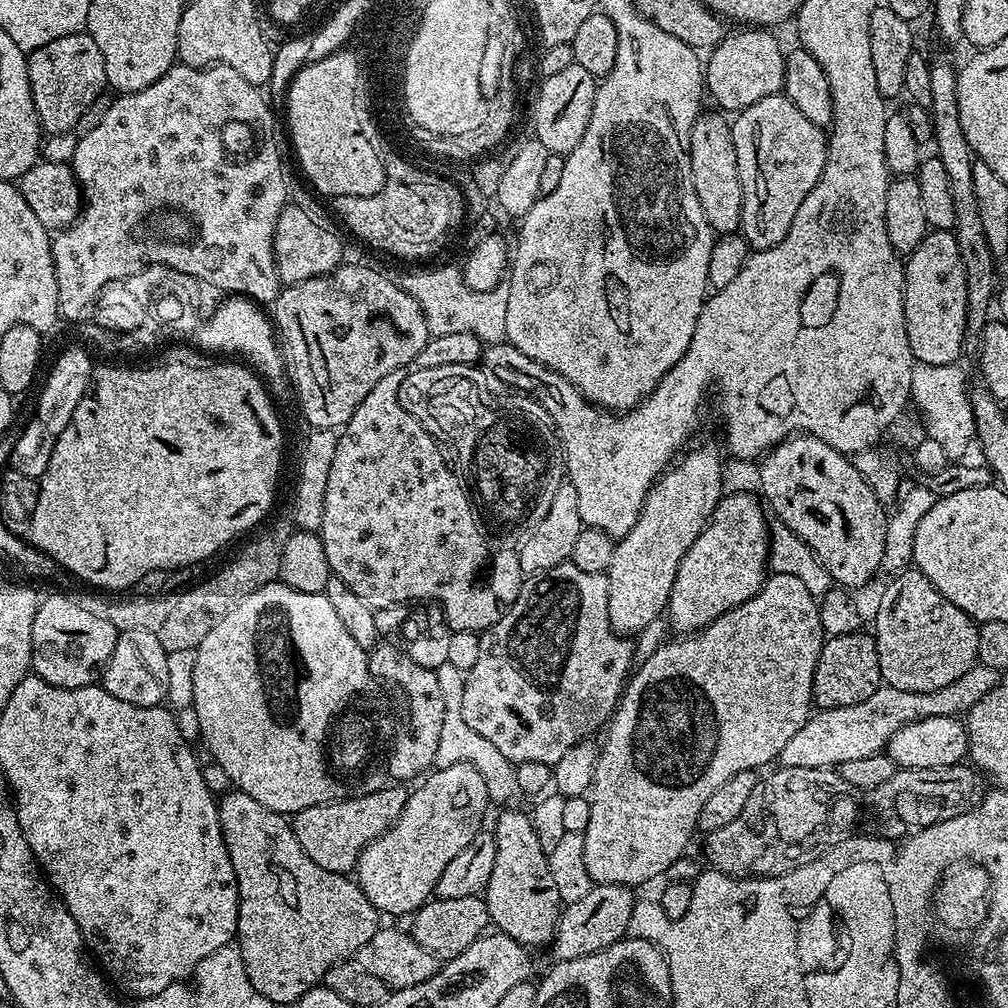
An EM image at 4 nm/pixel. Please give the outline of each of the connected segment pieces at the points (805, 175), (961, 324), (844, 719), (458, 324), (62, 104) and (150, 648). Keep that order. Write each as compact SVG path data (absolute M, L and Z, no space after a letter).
M777 94L754 102L731 121L734 150L738 154L738 178L742 182L740 232L749 249L773 248L786 238L798 206L814 190L828 161L828 136L814 126L794 102Z
M929 231L911 256L907 257L904 265L904 317L913 361L942 366L957 363L961 359L960 351L964 348L968 331L966 270L962 270L962 254L958 254L958 242L951 231Z
M977 663L966 670L962 678L954 678L950 686L942 686L942 690L929 692L911 692L881 686L866 698L866 702L858 702L854 706L838 706L837 708L821 708L782 746L778 757L785 768L790 766L810 766L811 768L836 768L842 762L851 762L854 758L866 758L883 753L888 747L888 740L902 726L910 722L918 722L922 718L963 717L974 704L986 698L990 690L998 683L998 673L990 666Z
M459 267L412 272L402 280L402 287L408 291L410 298L414 298L414 302L418 302L432 336L473 332L485 345L499 344L506 337L507 287L493 288L491 292L475 292L464 280Z
M87 32L76 33L55 39L27 57L31 96L41 129L49 135L73 131L107 87L105 62L98 44Z
M150 630L121 632L116 637L114 654L110 654L104 667L102 686L110 694L114 694L114 698L122 698L122 702L130 702L134 706L155 708L163 705L168 695L166 686L168 653L162 642L158 642L156 633Z

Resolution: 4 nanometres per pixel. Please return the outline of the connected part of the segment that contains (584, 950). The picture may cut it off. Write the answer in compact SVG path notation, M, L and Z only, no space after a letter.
M596 884L589 892L584 892L572 905L565 907L556 924L556 938L550 945L551 959L573 960L598 950L606 950L614 942L629 935L630 914L634 914L637 893L626 884Z

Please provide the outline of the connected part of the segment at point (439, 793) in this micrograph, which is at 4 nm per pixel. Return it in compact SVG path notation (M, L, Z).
M469 764L436 768L419 784L420 788L409 791L406 806L392 827L364 847L354 869L360 888L381 914L407 917L417 912L435 893L442 870L481 831L480 819L490 808L486 782Z

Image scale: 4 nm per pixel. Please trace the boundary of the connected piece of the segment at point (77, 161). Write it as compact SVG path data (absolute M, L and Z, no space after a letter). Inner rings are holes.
M177 62L170 70L166 70L166 74L162 74L162 78L158 78L158 82L146 86L146 90L125 92L115 98L117 100L105 110L104 117L88 133L79 137L70 163L76 183L80 185L84 205L75 222L55 233L52 240L52 261L54 278L58 284L60 316L68 320L78 319L84 311L84 315L89 311L90 305L101 295L99 292L107 284L124 280L151 264L161 264L162 267L173 268L184 276L193 276L212 288L221 288L224 294L247 296L261 306L271 305L282 287L280 275L276 272L272 243L276 237L276 223L290 197L289 181L284 180L284 164L280 161L280 148L276 145L276 120L272 117L274 108L266 99L265 93L257 85L246 82L246 78L238 74L238 70L230 70L230 66L225 64L191 68Z

